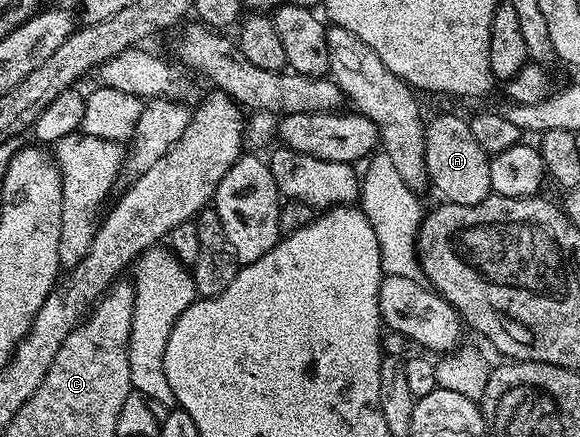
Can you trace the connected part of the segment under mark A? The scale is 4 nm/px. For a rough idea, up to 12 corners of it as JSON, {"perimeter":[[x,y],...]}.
{"perimeter":[[458,115],[426,123],[431,188],[456,205],[492,193],[491,156]]}

